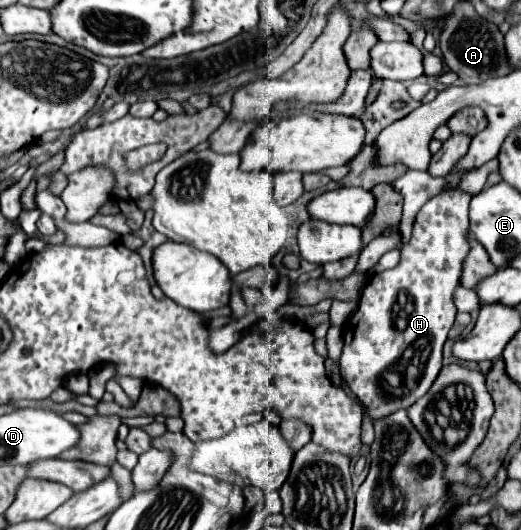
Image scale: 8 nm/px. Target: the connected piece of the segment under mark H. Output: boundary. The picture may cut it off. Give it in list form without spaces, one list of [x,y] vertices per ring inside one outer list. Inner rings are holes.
[[[452,188],[444,190],[422,206],[422,210],[418,212],[418,222],[414,222],[410,242],[400,246],[400,262],[390,270],[374,274],[360,296],[358,310],[352,314],[348,328],[344,328],[344,352],[340,358],[340,372],[350,390],[368,406],[372,420],[388,416],[398,408],[412,406],[420,396],[428,392],[442,368],[442,346],[458,312],[454,306],[454,292],[460,286],[462,266],[466,254],[470,252],[468,212],[472,198],[472,194]],[[392,372],[398,372],[400,380],[390,380],[392,384],[388,384],[388,376]]]

